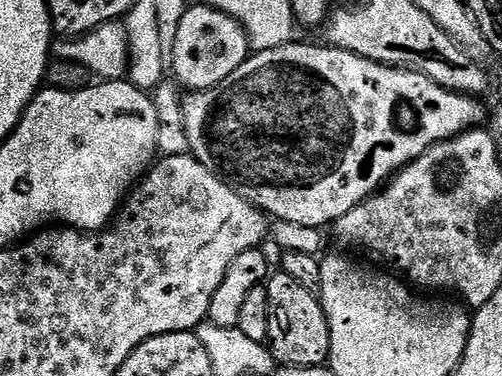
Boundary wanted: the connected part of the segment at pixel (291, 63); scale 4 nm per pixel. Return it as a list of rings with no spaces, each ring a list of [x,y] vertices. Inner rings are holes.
[[[298,44],[272,47],[268,51],[259,53],[251,52],[244,64],[236,67],[236,71],[232,71],[228,79],[220,82],[218,88],[190,91],[182,97],[184,127],[187,129],[190,144],[189,152],[204,167],[208,167],[208,171],[218,174],[243,199],[262,210],[274,221],[300,223],[300,227],[313,229],[333,226],[335,221],[348,215],[352,207],[374,196],[395,173],[413,163],[420,155],[424,155],[424,151],[428,151],[436,143],[447,141],[466,132],[467,129],[481,126],[482,120],[486,117],[486,109],[478,102],[481,100],[477,96],[457,93],[455,89],[445,89],[440,83],[428,79],[428,75],[418,73],[414,69],[398,69],[394,65],[381,65],[347,49],[327,47],[325,44],[322,44],[323,46]]]

